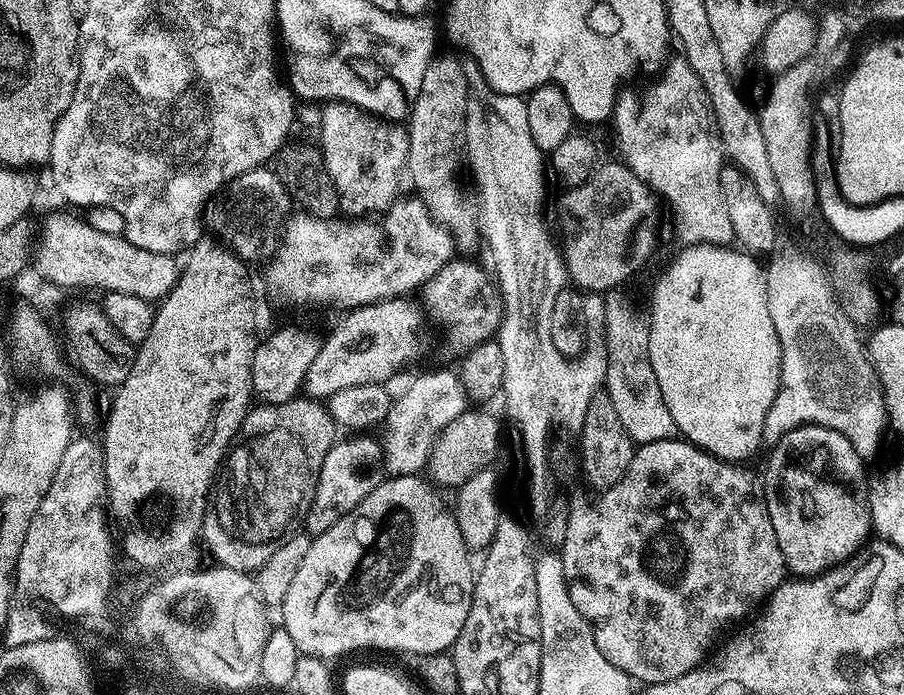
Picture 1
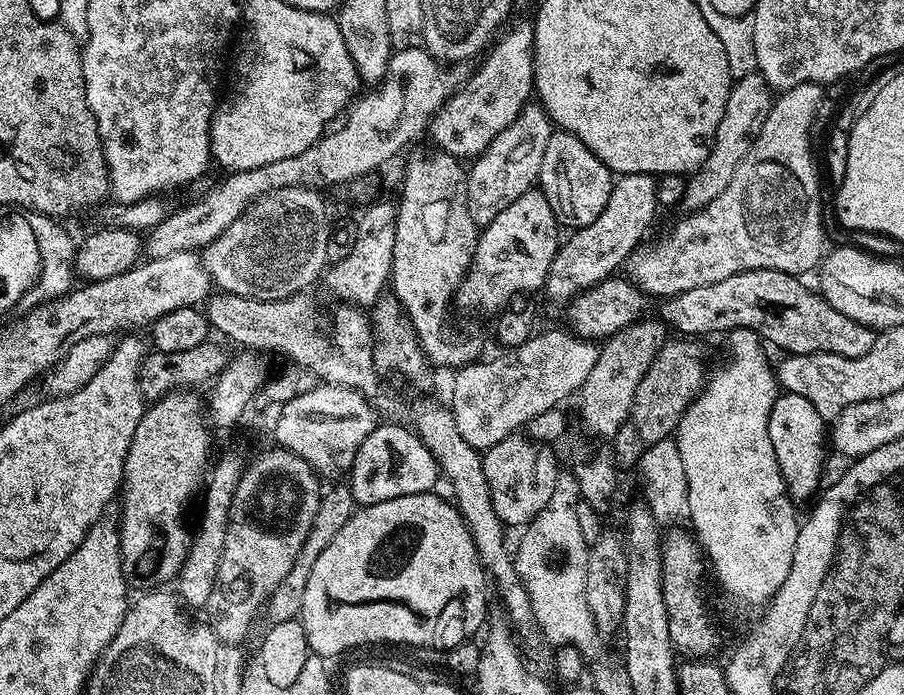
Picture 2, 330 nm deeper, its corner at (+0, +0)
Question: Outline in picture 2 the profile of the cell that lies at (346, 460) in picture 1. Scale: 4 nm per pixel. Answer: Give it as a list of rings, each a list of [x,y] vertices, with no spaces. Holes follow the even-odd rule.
[[[400,422],[377,423],[373,432],[360,445],[348,471],[348,487],[357,505],[377,504],[390,498],[402,498],[406,494],[431,492],[437,487],[436,479],[439,481],[442,473],[434,454],[426,450],[411,427],[403,426]]]

